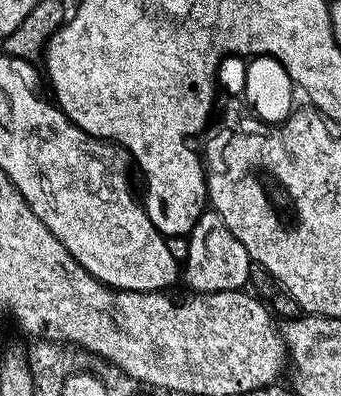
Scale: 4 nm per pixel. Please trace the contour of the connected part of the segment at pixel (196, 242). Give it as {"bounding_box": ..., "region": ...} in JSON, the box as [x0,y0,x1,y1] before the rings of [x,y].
{"bounding_box":[181,209,253,294],"region":[[[204,209],[186,242],[187,263],[186,260],[182,263],[181,278],[184,283],[187,281],[188,291],[212,294],[222,290],[241,290],[248,285],[253,259],[249,252],[245,252],[245,244],[225,228],[214,210]]]}

